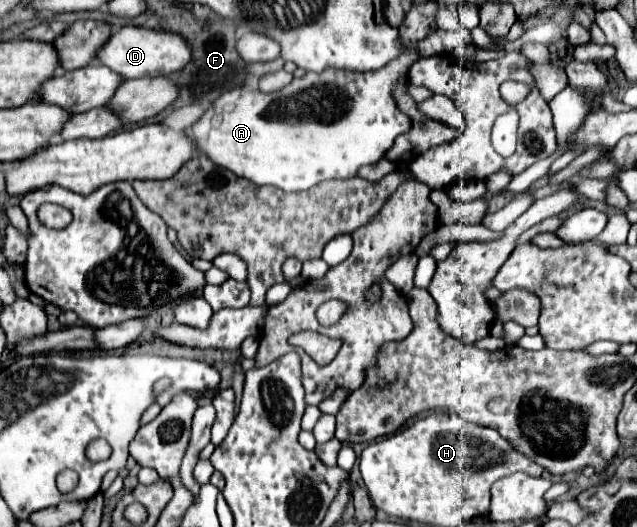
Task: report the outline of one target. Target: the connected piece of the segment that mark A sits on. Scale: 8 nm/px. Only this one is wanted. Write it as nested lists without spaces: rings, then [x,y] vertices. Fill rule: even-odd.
[[[414,51],[400,55],[397,59],[391,61],[385,67],[377,71],[369,71],[363,73],[353,73],[353,71],[345,71],[345,69],[325,69],[323,73],[305,73],[303,77],[295,77],[287,87],[273,91],[273,93],[263,93],[263,91],[253,91],[249,87],[241,87],[241,89],[231,89],[227,93],[223,93],[217,101],[215,107],[209,109],[195,125],[193,125],[193,139],[197,141],[199,149],[213,159],[213,163],[227,167],[229,171],[233,171],[239,177],[245,177],[249,181],[253,181],[255,185],[275,185],[279,189],[283,189],[285,193],[297,193],[297,191],[309,191],[309,187],[315,187],[317,183],[323,181],[333,181],[333,179],[353,179],[357,177],[359,167],[363,165],[375,165],[379,163],[385,153],[393,147],[395,137],[399,137],[401,133],[411,129],[411,121],[407,115],[403,115],[391,95],[391,89],[394,89],[397,79],[403,75],[407,75],[411,65],[419,59],[419,55]]]

